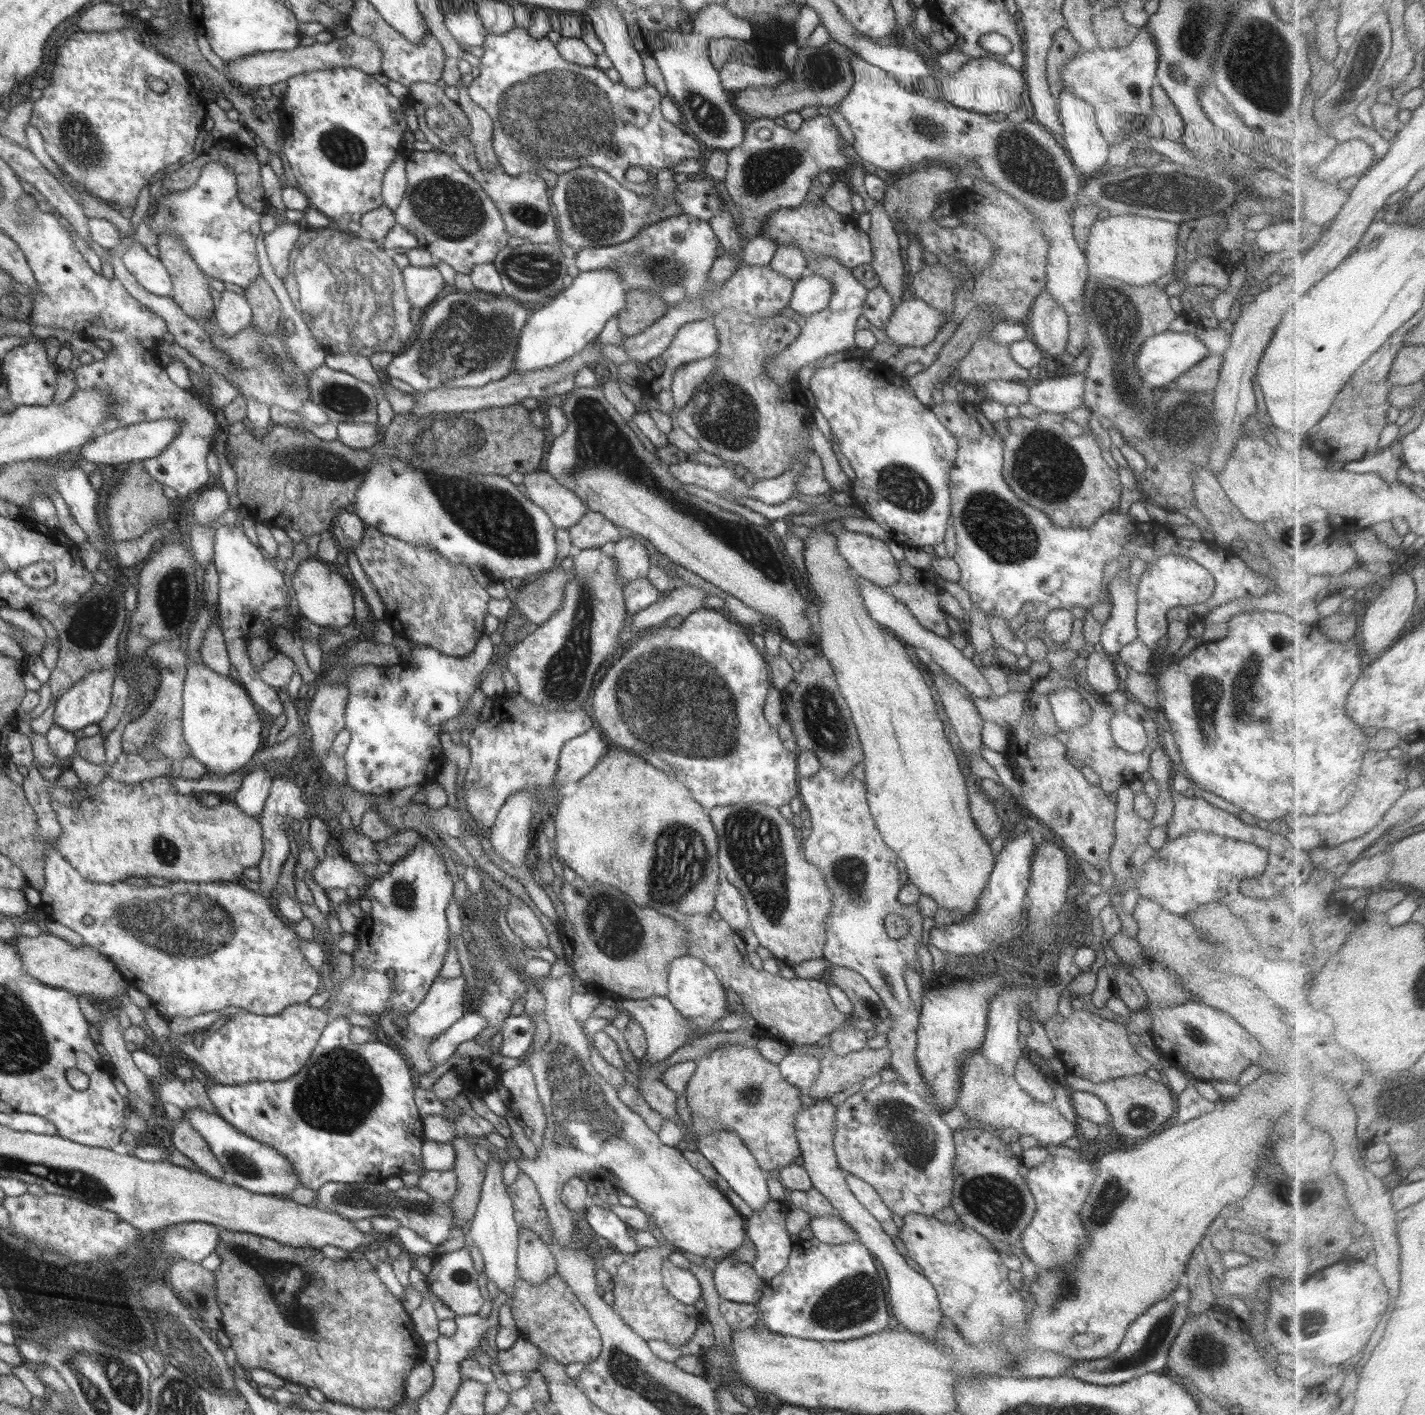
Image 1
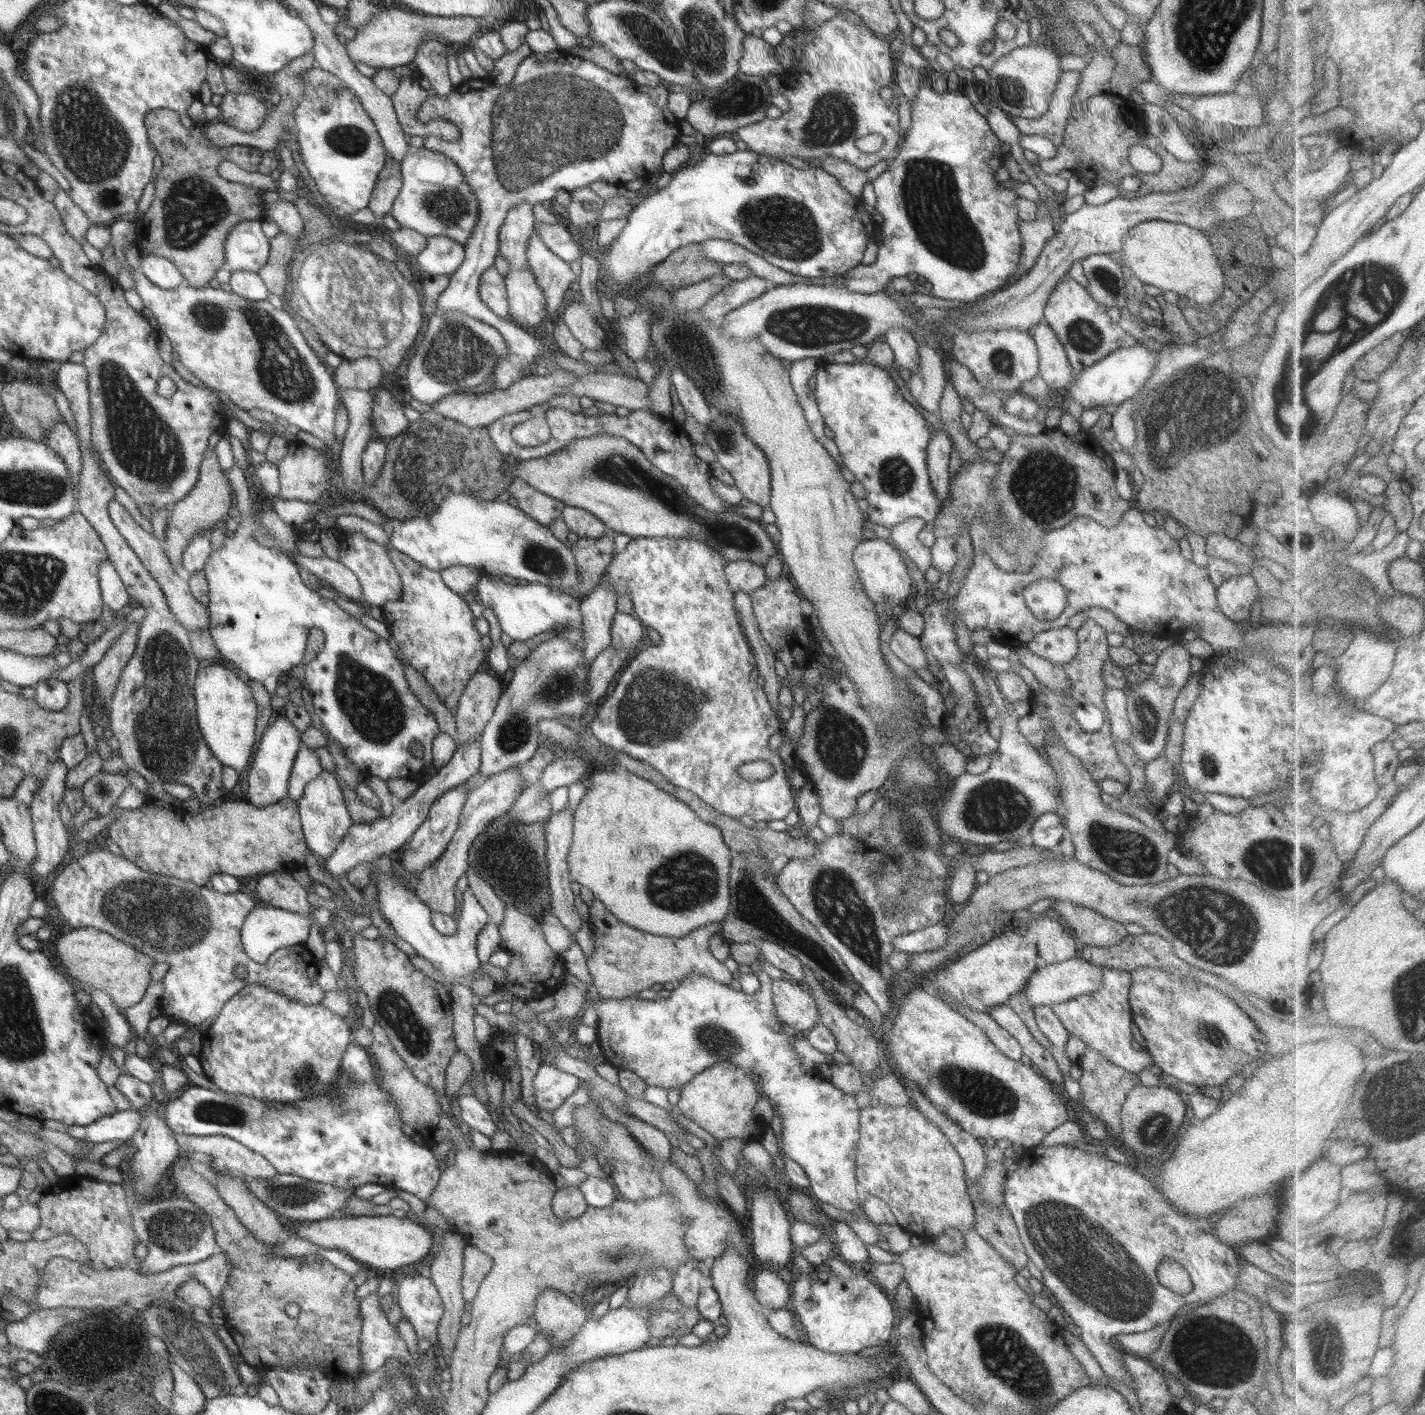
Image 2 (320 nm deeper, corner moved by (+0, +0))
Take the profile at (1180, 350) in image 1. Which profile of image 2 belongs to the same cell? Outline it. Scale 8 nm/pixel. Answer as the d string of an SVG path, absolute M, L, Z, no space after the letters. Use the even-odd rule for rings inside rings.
M1141 342L1126 349L1114 350L1106 358L1087 366L1075 376L1068 388L1071 400L1078 402L1084 410L1089 410L1108 404L1113 404L1115 407L1128 399L1136 399L1138 394L1142 393L1156 363L1154 352Z

